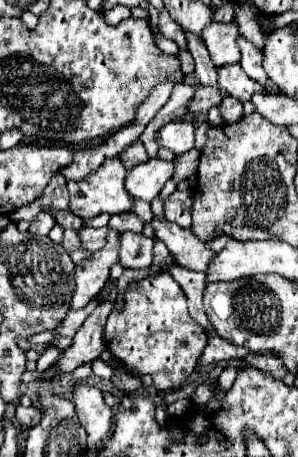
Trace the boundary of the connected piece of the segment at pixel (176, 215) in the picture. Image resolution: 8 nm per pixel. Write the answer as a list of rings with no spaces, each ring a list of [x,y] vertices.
[[[174,191],[166,201],[164,201],[164,213],[168,221],[178,223],[184,229],[190,229],[190,205],[192,205],[192,195],[190,191]]]

